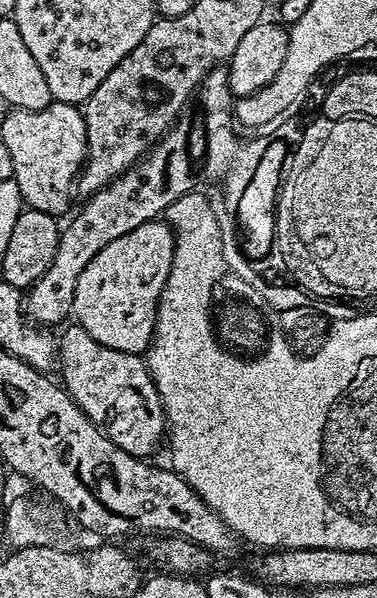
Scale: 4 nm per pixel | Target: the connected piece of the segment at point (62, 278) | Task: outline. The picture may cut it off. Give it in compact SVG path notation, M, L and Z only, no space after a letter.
M171 127L142 160L120 175L108 187L89 197L78 212L78 217L58 233L58 249L42 277L28 289L24 296L24 311L27 321L34 326L50 326L61 320L69 321L74 310L74 287L80 270L108 242L128 234L137 226L161 217L174 201L195 189L192 176L193 161L186 147L185 129Z

